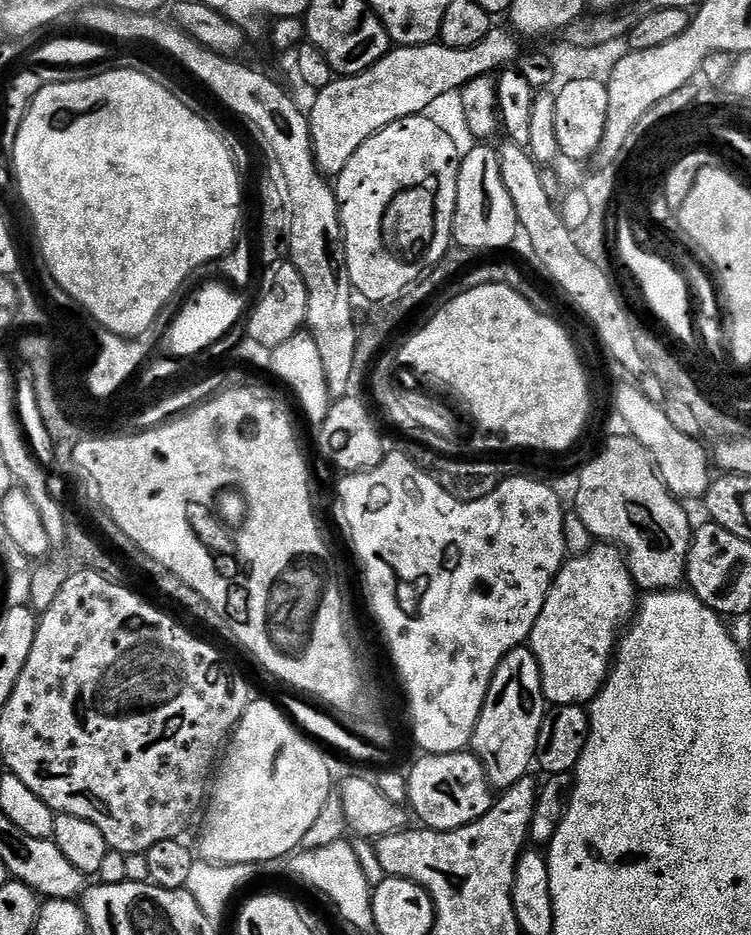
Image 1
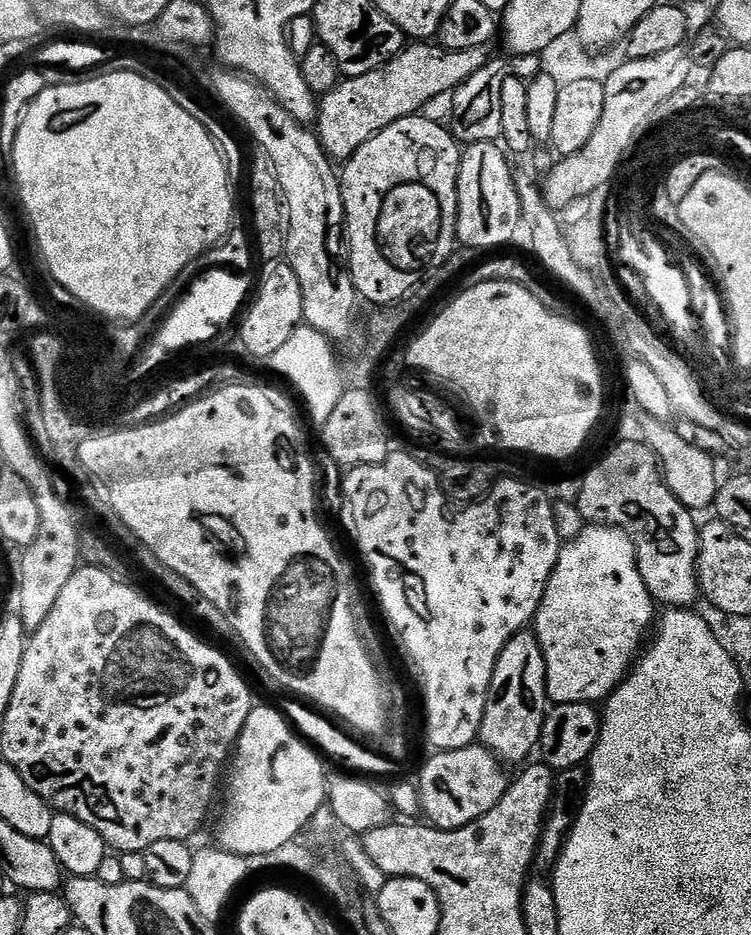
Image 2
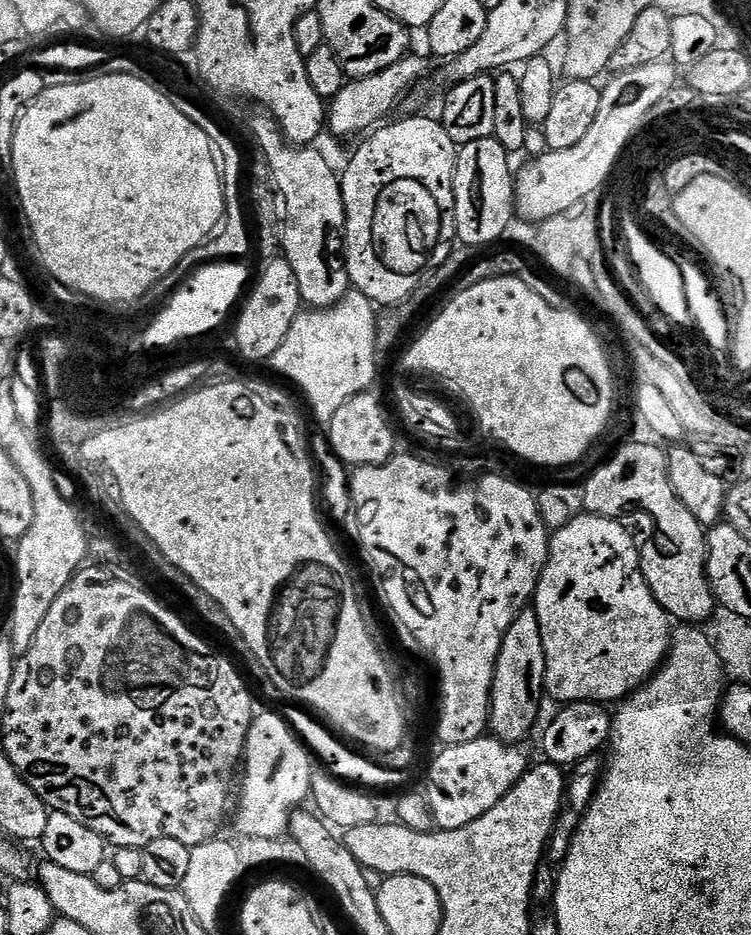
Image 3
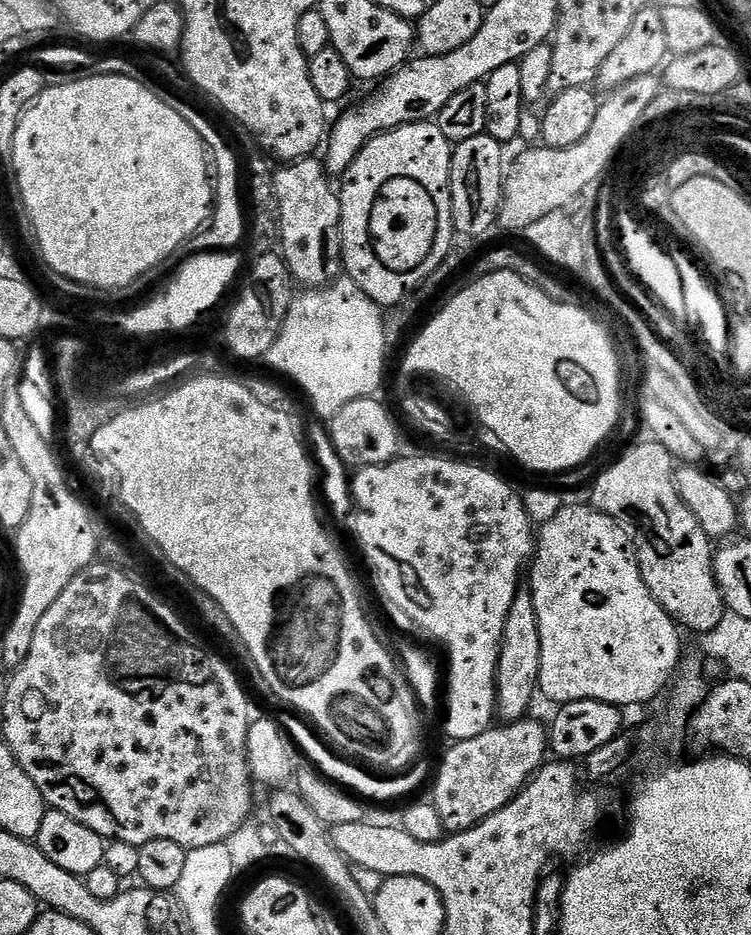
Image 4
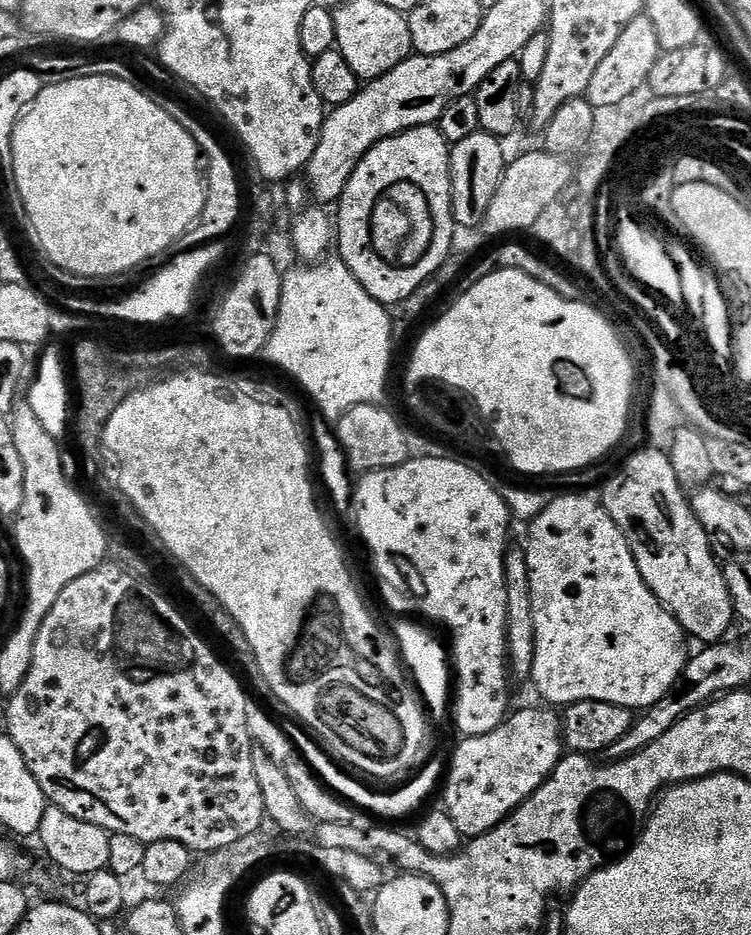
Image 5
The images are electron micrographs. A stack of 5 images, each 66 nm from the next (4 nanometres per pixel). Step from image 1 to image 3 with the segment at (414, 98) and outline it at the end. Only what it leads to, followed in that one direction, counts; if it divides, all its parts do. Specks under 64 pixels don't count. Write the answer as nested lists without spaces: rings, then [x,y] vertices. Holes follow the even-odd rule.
[[[409,54],[394,62],[394,66],[386,66],[386,70],[378,74],[370,74],[361,80],[349,79],[343,90],[327,105],[327,131],[332,131],[336,136],[356,136],[359,132],[367,133],[375,129],[391,117],[388,115],[395,110],[396,103],[415,86],[416,80],[422,79],[427,72],[427,62],[420,56]]]

